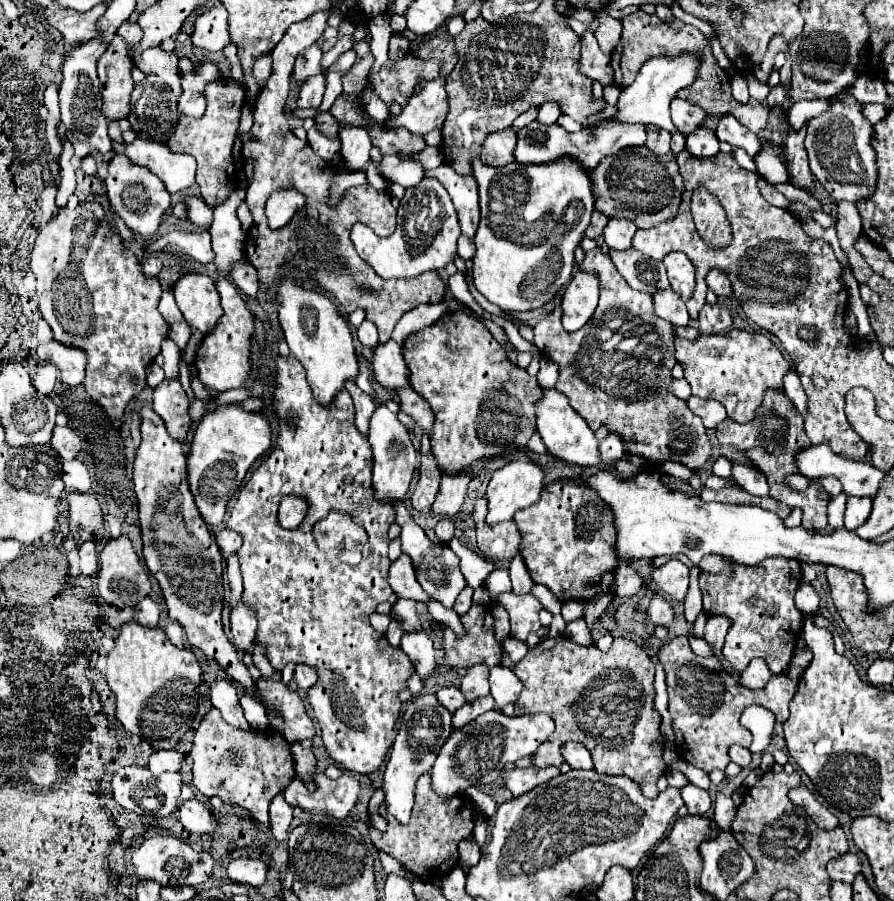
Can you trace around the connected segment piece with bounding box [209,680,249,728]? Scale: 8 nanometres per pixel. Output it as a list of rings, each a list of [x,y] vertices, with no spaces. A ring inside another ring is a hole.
[[[215,680],[209,684],[209,700],[213,708],[217,708],[231,726],[235,728],[249,728],[247,720],[243,718],[243,710],[239,706],[239,696],[233,684],[225,680]]]

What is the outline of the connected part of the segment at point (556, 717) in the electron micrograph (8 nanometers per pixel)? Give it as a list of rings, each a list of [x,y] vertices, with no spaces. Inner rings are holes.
[[[565,636],[545,638],[535,648],[527,652],[523,660],[519,660],[513,668],[517,678],[523,682],[523,692],[515,702],[513,716],[527,716],[543,712],[553,718],[555,730],[553,734],[539,746],[533,754],[533,764],[537,768],[547,766],[561,766],[561,744],[565,740],[581,742],[593,758],[593,770],[597,774],[611,774],[611,776],[629,776],[635,780],[645,798],[657,798],[657,780],[661,774],[667,772],[667,764],[663,760],[663,736],[659,732],[661,716],[655,710],[655,662],[639,648],[635,642],[625,638],[615,638],[607,652],[601,652],[597,646],[579,648]]]

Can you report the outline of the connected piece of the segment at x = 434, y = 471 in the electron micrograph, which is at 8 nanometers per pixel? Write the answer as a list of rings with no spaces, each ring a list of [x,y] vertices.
[[[423,432],[423,440],[421,440],[421,470],[419,470],[419,482],[417,488],[411,496],[411,506],[419,512],[429,512],[429,508],[435,502],[435,496],[439,492],[439,482],[441,482],[441,472],[437,468],[437,462],[431,454],[431,446],[429,446],[429,434]]]

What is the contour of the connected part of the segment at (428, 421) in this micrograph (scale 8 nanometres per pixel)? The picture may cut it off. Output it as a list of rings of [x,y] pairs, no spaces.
[[[405,386],[405,388],[397,388],[395,390],[397,394],[397,400],[399,400],[399,406],[403,412],[407,412],[415,424],[419,424],[423,430],[431,432],[431,426],[433,426],[433,410],[431,406],[423,400],[423,396],[419,396],[411,386]]]

